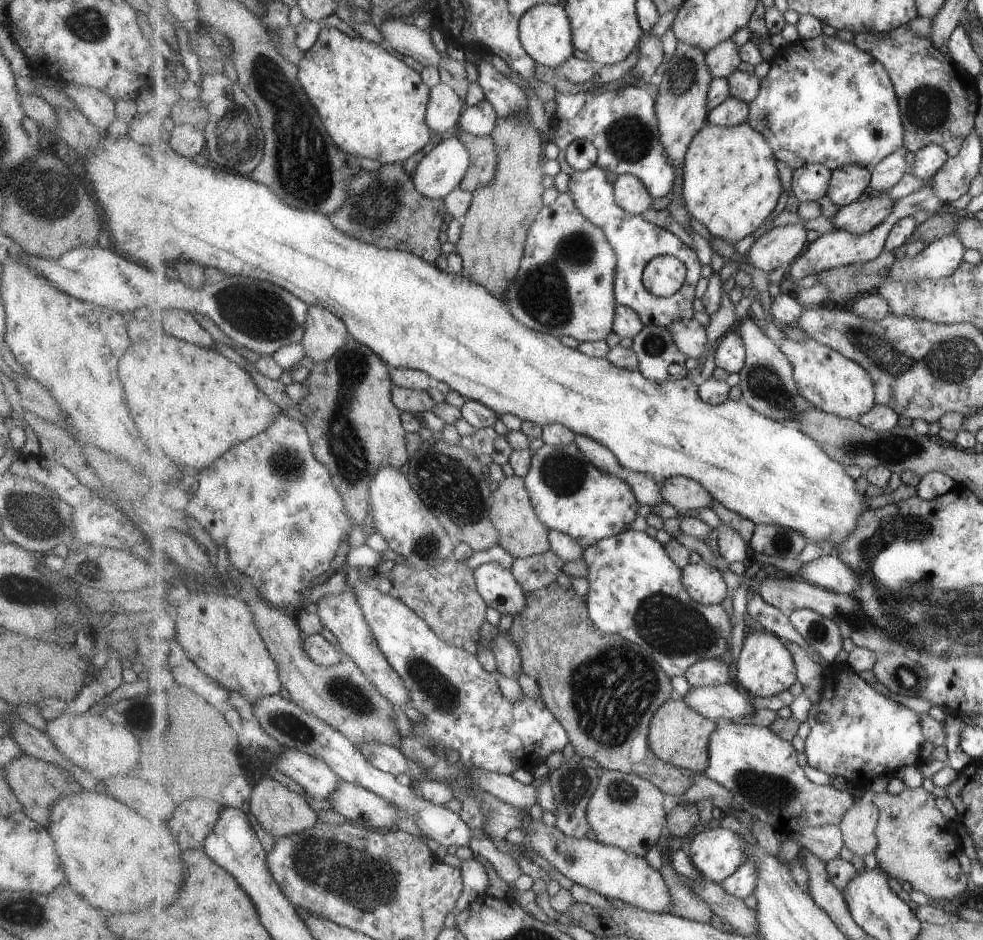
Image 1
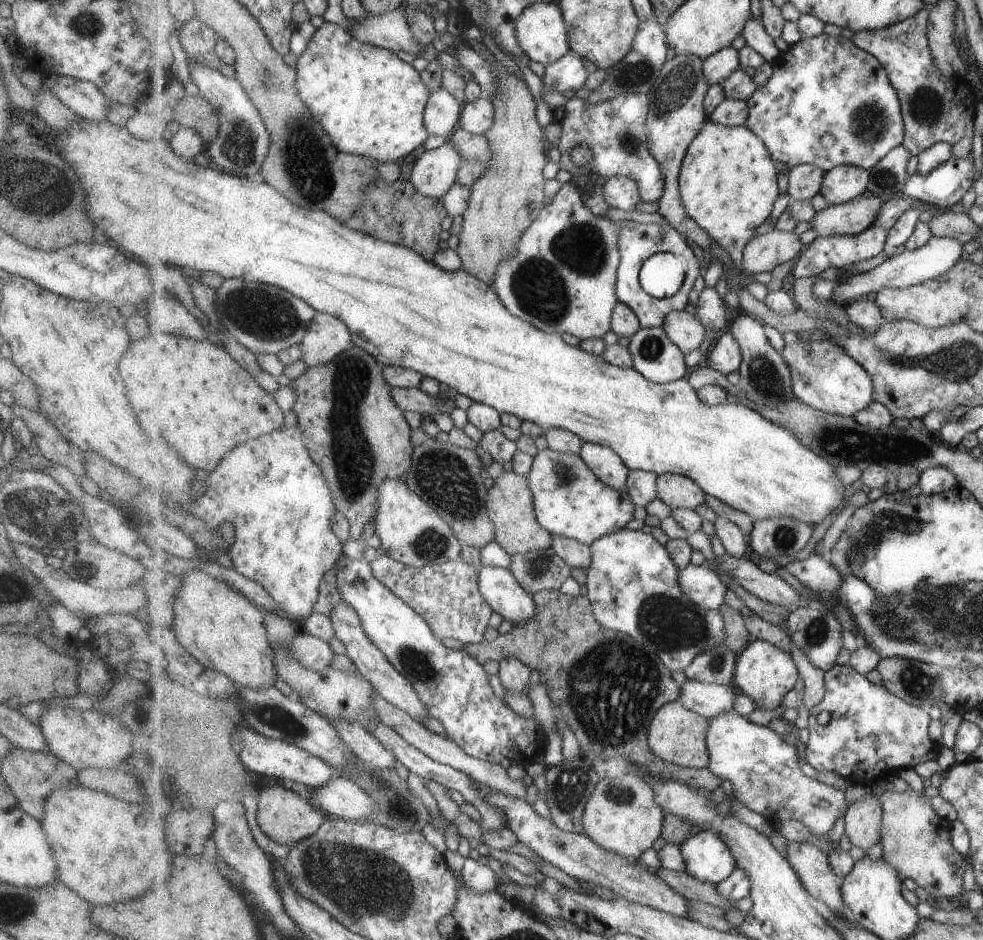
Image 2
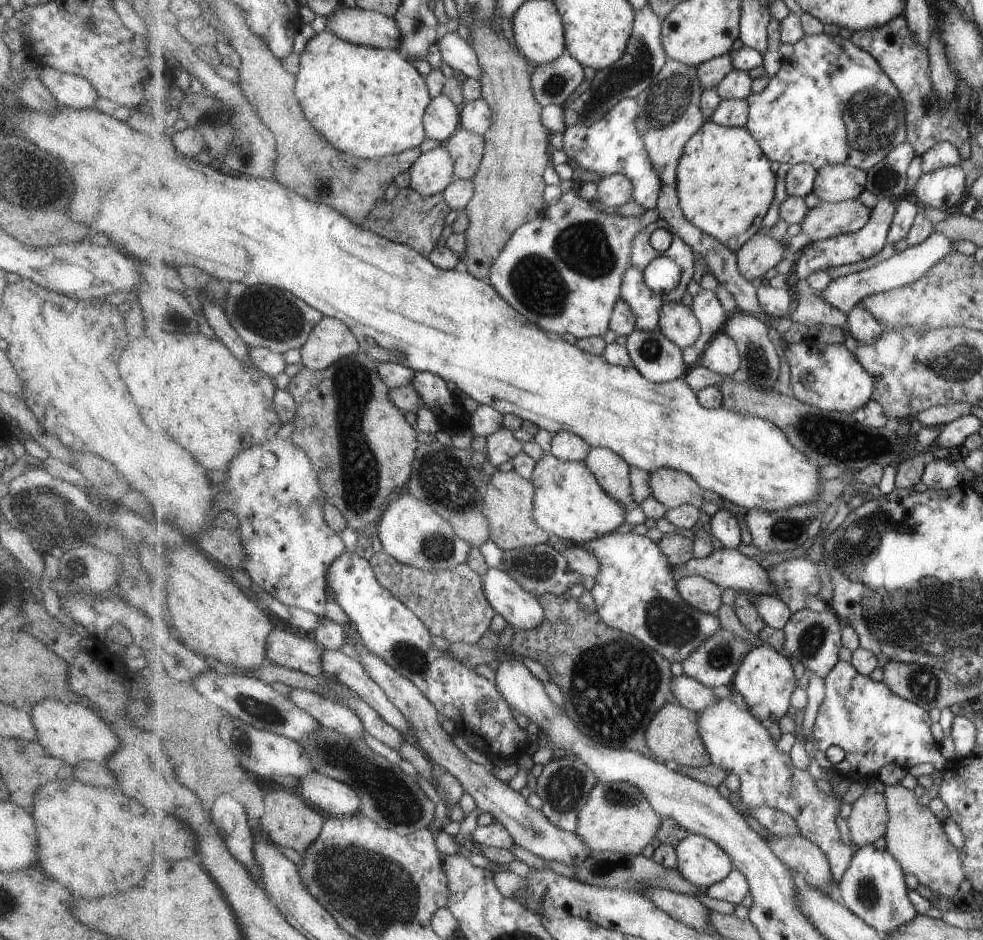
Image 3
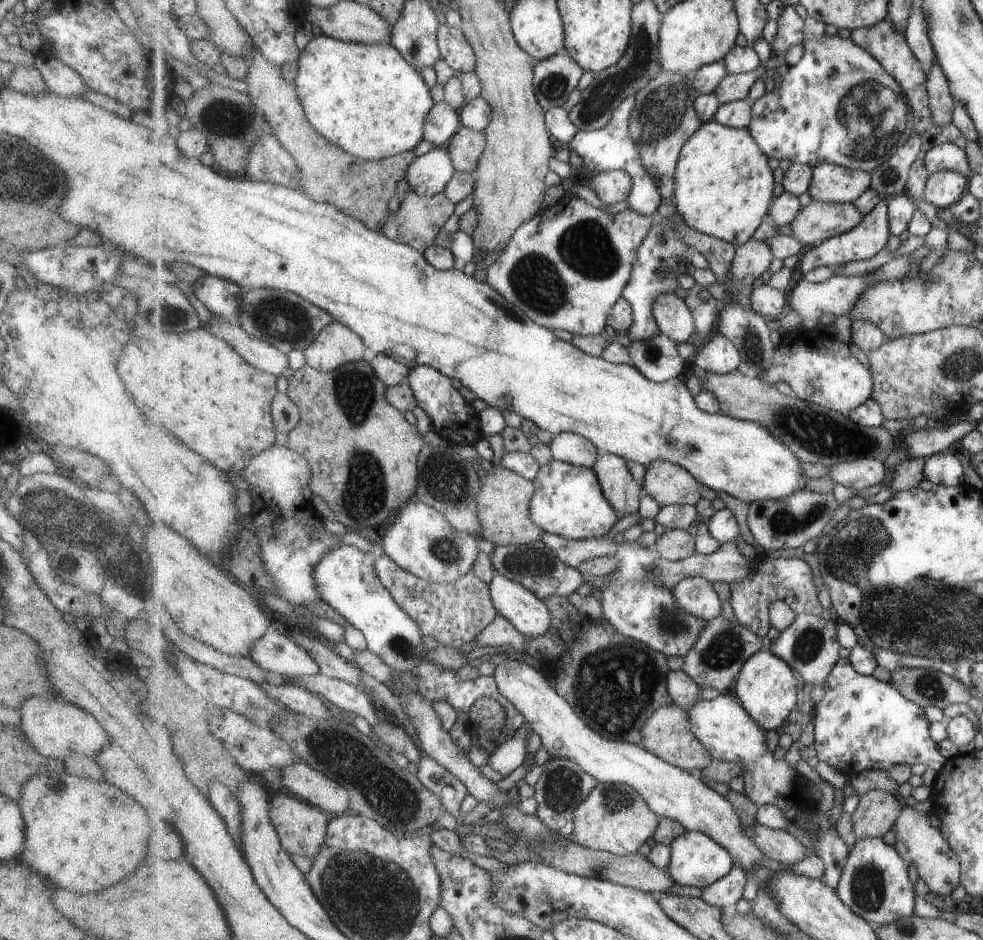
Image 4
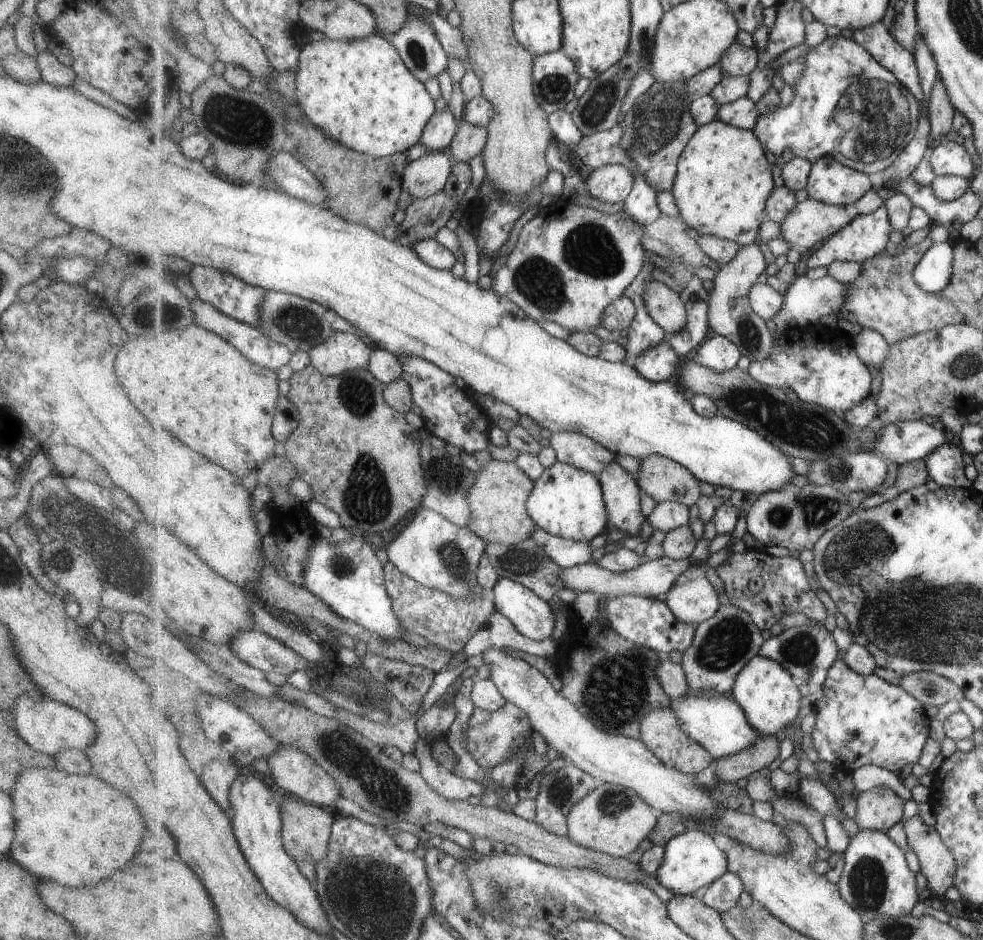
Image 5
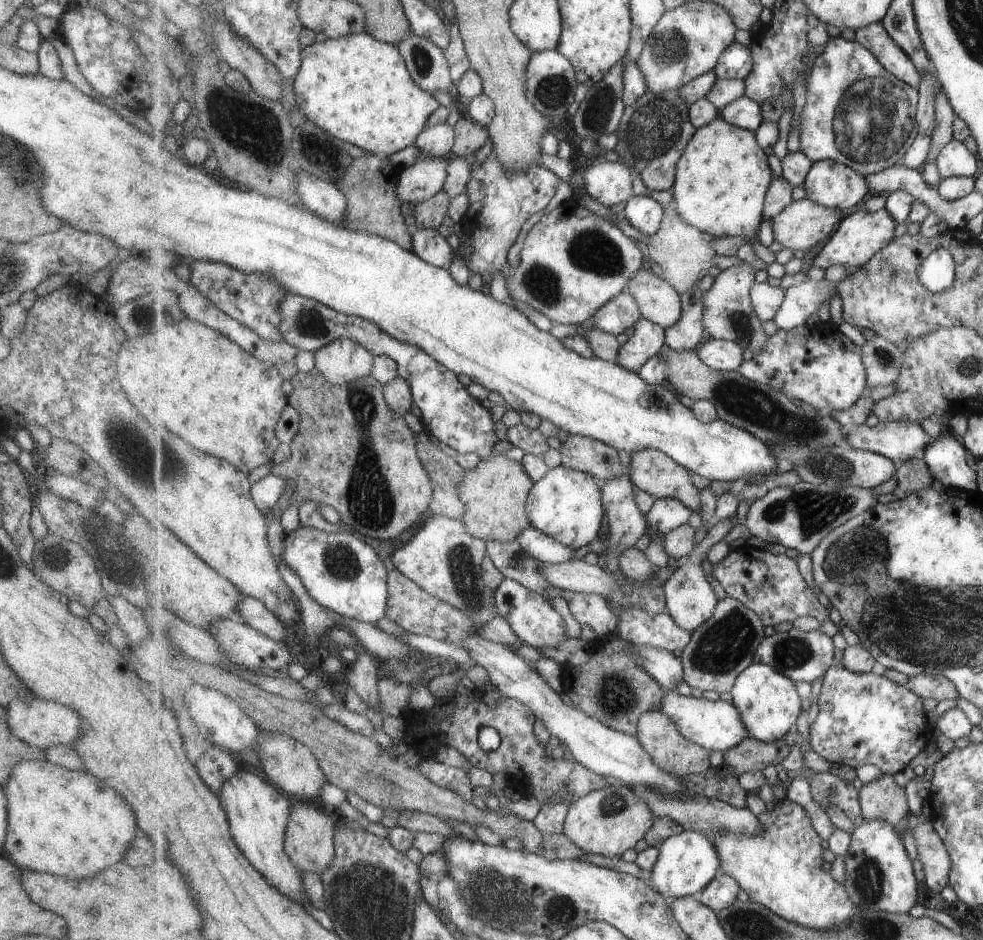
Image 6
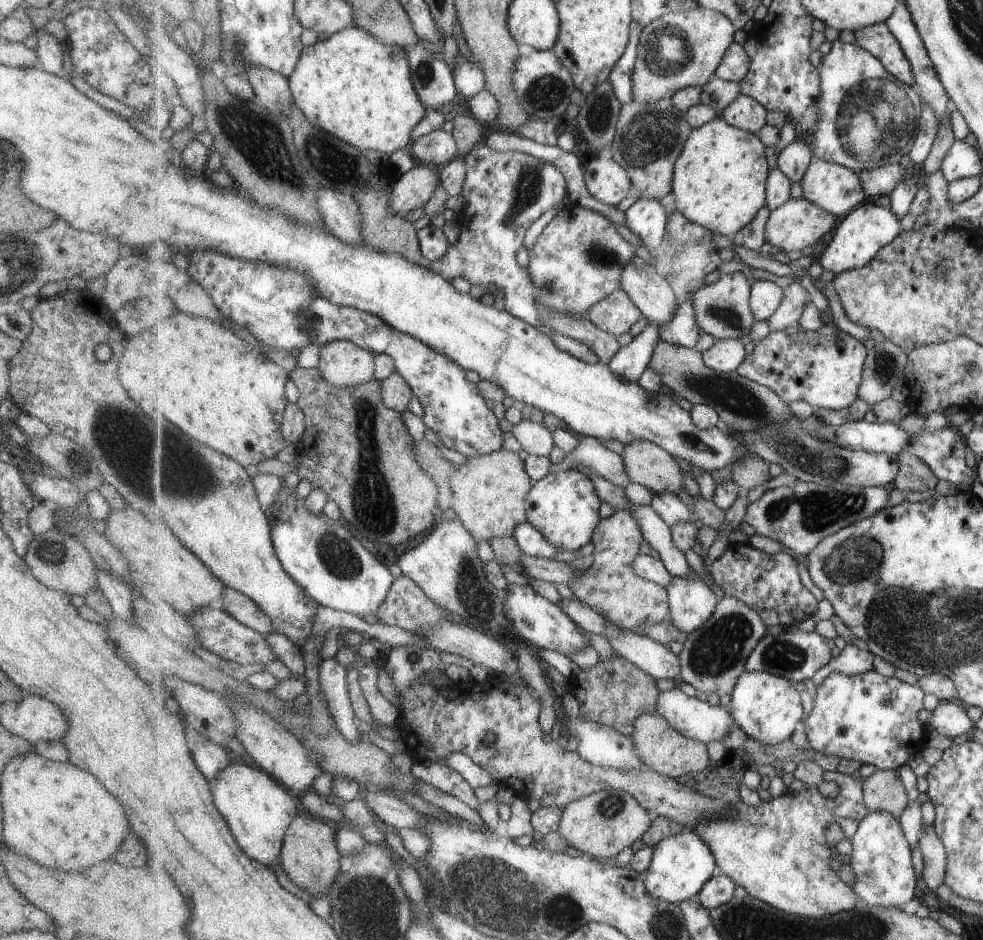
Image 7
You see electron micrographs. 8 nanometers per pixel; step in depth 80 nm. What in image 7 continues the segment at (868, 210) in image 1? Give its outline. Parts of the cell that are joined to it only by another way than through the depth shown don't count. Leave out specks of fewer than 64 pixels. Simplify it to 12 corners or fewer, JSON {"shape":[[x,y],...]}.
{"shape":[[804,197],[770,215],[765,240],[783,252],[815,244],[837,217]]}

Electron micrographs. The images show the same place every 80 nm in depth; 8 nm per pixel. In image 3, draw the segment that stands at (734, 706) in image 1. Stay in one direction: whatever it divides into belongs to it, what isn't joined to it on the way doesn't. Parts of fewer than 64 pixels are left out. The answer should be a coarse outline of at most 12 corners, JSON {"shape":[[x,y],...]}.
{"shape":[[686,673],[672,680],[677,702],[699,714],[719,700]]}

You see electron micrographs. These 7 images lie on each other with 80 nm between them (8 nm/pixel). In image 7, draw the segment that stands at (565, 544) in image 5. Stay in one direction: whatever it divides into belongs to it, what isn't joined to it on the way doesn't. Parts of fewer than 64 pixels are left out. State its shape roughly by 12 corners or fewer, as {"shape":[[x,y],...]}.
{"shape":[[529,522],[513,537],[529,556],[551,560],[563,548]]}

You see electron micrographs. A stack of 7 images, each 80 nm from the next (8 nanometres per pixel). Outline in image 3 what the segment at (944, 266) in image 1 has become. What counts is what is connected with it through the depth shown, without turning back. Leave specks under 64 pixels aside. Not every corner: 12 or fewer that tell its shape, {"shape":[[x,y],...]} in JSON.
{"shape":[[935,230],[816,295],[849,314],[866,296],[918,281],[955,251]]}

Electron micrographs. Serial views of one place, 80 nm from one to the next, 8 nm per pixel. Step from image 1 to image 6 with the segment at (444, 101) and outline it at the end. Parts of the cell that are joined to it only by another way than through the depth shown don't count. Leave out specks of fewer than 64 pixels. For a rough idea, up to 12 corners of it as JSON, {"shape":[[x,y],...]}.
{"shape":[[454,127],[425,129],[411,146],[420,156],[450,158]]}

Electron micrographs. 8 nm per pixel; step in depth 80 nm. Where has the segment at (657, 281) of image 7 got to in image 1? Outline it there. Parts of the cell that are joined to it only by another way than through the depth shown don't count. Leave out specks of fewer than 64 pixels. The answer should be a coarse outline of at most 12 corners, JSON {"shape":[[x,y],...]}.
{"shape":[[695,318],[672,322],[677,346],[704,360],[708,332]]}

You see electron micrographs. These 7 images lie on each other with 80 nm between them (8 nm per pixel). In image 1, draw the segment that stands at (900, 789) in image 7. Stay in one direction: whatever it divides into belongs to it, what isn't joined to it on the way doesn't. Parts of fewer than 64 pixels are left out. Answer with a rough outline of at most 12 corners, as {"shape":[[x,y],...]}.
{"shape":[[856,799],[840,822],[844,841],[862,857],[880,845],[880,808]]}

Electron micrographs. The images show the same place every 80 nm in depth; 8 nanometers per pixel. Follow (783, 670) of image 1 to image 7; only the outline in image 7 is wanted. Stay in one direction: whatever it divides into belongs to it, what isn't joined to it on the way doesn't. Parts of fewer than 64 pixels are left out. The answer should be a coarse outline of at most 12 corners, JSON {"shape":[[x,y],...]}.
{"shape":[[743,672],[731,712],[760,744],[801,727],[797,685],[769,672]]}

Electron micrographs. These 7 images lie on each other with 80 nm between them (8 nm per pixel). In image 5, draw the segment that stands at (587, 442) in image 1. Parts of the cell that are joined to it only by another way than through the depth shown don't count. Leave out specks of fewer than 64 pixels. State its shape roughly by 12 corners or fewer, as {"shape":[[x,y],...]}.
{"shape":[[613,461],[598,478],[608,522],[639,537],[647,518],[635,475]]}

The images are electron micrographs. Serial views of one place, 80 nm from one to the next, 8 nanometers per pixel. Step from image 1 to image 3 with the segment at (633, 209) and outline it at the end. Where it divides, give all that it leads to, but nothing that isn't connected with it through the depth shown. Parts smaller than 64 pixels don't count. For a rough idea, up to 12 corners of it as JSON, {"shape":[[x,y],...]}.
{"shape":[[625,174],[602,177],[595,199],[621,206],[633,198],[634,184]]}

